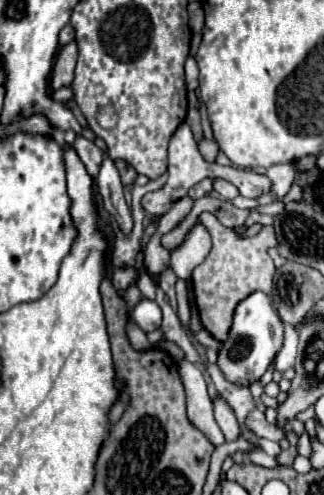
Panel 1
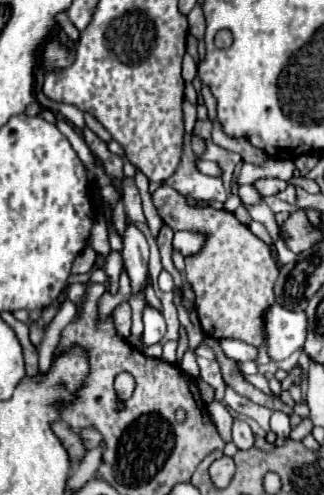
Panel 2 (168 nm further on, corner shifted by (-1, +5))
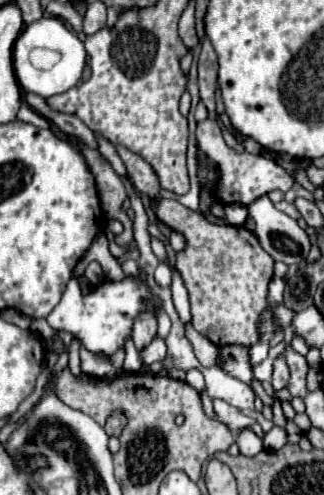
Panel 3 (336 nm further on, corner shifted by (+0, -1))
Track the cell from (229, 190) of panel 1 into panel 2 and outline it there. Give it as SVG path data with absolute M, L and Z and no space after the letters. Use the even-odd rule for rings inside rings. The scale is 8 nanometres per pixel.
M254 185L238 187L238 195L240 195L242 203L246 203L246 205L258 205L262 201L262 195L258 193L258 189Z

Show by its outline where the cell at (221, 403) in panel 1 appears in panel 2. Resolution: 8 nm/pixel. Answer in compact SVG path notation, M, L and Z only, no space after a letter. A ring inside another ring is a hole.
M234 421L232 427L232 441L238 449L250 449L254 445L254 433L244 421Z

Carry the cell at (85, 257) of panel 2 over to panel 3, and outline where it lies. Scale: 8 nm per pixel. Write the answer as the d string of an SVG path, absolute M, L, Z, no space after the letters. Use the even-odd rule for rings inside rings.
M71 277L59 305L47 315L47 323L57 331L71 331L89 351L111 357L119 347L123 347L125 337L131 333L133 319L145 307L157 307L145 281L137 283L137 279L125 277L123 281L102 282L83 294L79 277Z

